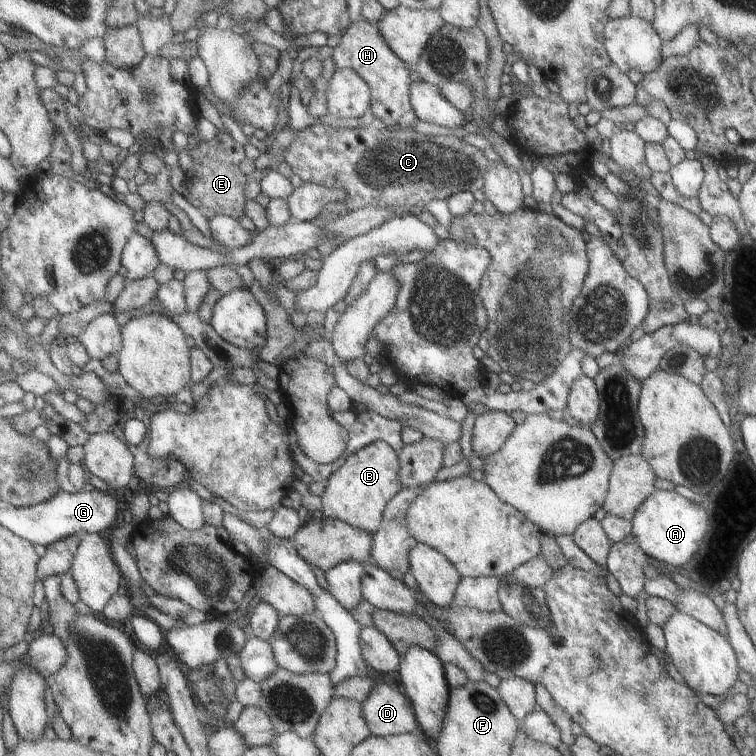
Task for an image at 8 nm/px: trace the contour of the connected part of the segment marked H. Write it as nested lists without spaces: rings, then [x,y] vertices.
[[[365,19],[353,21],[346,28],[339,44],[332,49],[330,57],[335,64],[333,68],[353,71],[369,87],[368,109],[371,110],[374,118],[383,122],[387,126],[385,129],[409,129],[409,126],[417,119],[408,99],[411,84],[410,67],[395,56],[380,32]]]

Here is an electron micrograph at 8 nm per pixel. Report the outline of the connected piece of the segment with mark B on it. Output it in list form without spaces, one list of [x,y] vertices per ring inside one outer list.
[[[383,441],[367,443],[351,453],[327,478],[327,485],[319,496],[322,517],[346,522],[372,535],[379,526],[385,503],[401,490],[400,480],[395,482],[397,462],[396,450]]]

